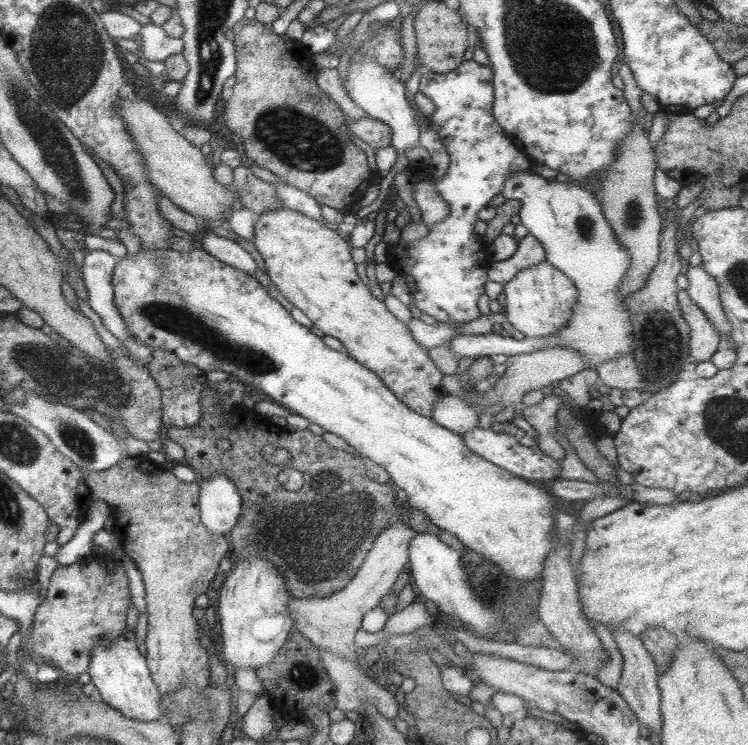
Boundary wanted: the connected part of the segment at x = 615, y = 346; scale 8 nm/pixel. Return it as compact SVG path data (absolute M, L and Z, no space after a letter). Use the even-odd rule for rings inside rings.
M534 170L512 172L504 180L500 194L506 200L511 199L520 202L519 222L525 226L531 236L534 236L541 243L545 261L571 280L577 291L577 300L571 308L571 316L565 326L560 331L554 332L550 339L524 337L521 340L516 340L512 336L504 337L492 332L485 335L457 334L447 342L453 358L462 362L466 358L489 357L495 356L495 354L513 357L521 353L529 354L542 348L564 344L564 346L576 350L584 358L587 369L595 369L602 362L614 360L614 358L624 356L628 352L633 355L632 326L625 304L619 300L620 294L618 293L620 282L624 273L627 272L630 260L625 247L616 239L615 233L612 232L612 228L603 216L599 201L593 194L581 189L580 186L577 187L571 182L559 183L555 180L547 180L537 175Z

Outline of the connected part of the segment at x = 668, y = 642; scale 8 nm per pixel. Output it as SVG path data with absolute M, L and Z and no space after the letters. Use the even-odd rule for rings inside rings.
M653 627L644 630L639 636L645 650L654 660L657 674L664 672L664 669L670 664L675 647L680 641L679 637L667 633L664 628Z

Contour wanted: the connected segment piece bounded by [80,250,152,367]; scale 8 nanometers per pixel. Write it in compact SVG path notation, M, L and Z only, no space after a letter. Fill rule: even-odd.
M92 250L87 251L83 257L83 264L80 268L82 274L82 281L85 286L85 290L88 292L87 303L89 303L89 308L95 314L98 314L102 320L103 326L113 335L115 338L121 340L125 345L125 348L133 354L135 358L138 358L143 363L143 367L151 360L152 351L148 346L143 346L140 342L132 340L126 332L125 325L116 311L115 306L113 306L113 291L111 286L111 271L113 267L119 262L119 258L111 255L107 251L103 250Z

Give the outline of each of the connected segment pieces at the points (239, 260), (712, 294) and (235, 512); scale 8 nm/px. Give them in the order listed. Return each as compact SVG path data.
M203 229L200 237L201 248L207 254L253 276L256 268L253 257L237 242L224 238L223 236L217 236L207 229Z
M695 266L687 270L687 294L691 302L703 312L703 316L717 331L722 345L732 331L731 323L724 315L718 298L718 284L701 267Z
M223 473L209 480L198 479L200 522L209 533L226 536L239 524L242 501Z

